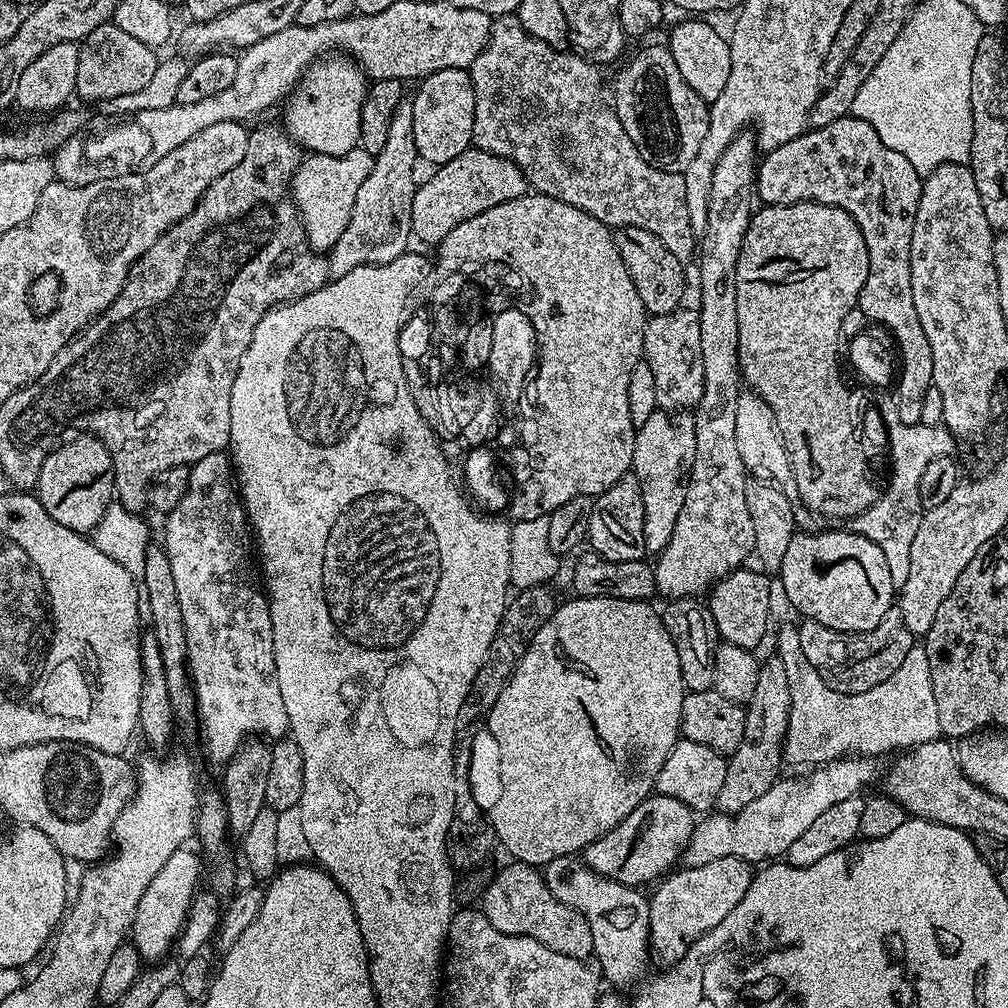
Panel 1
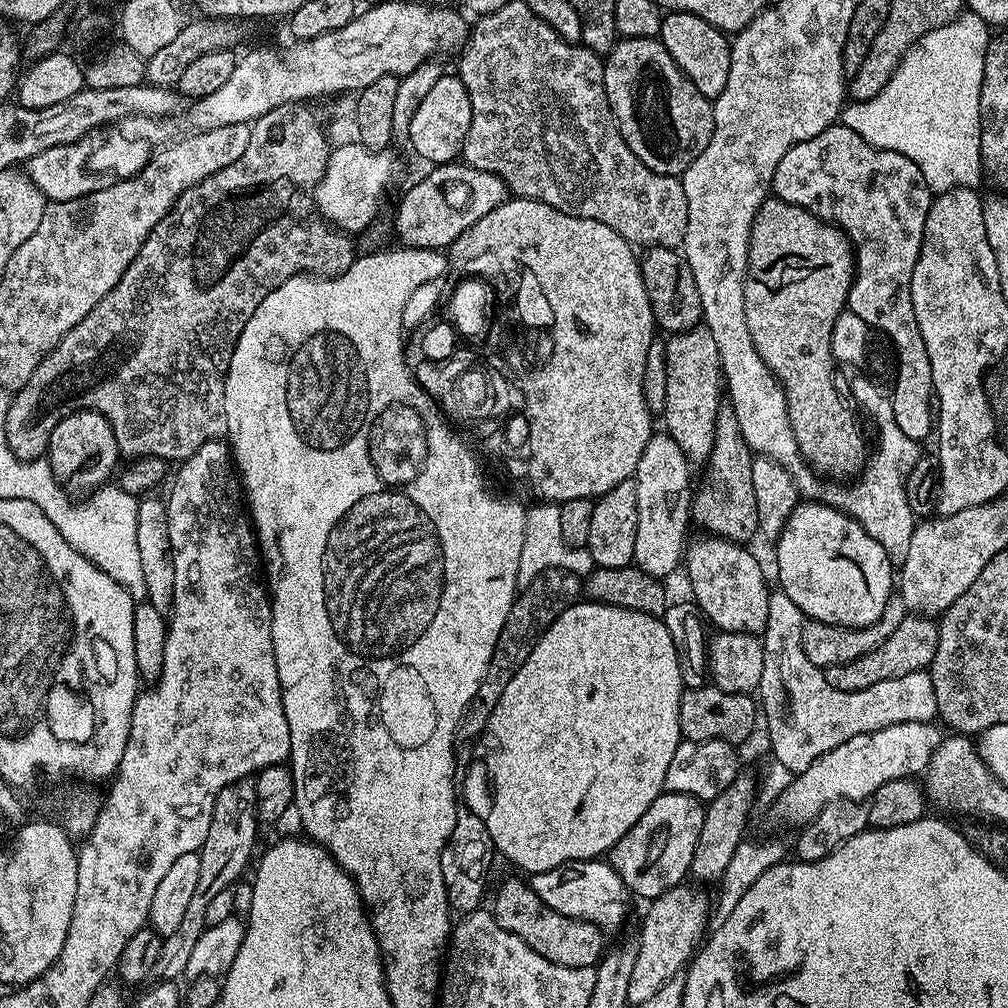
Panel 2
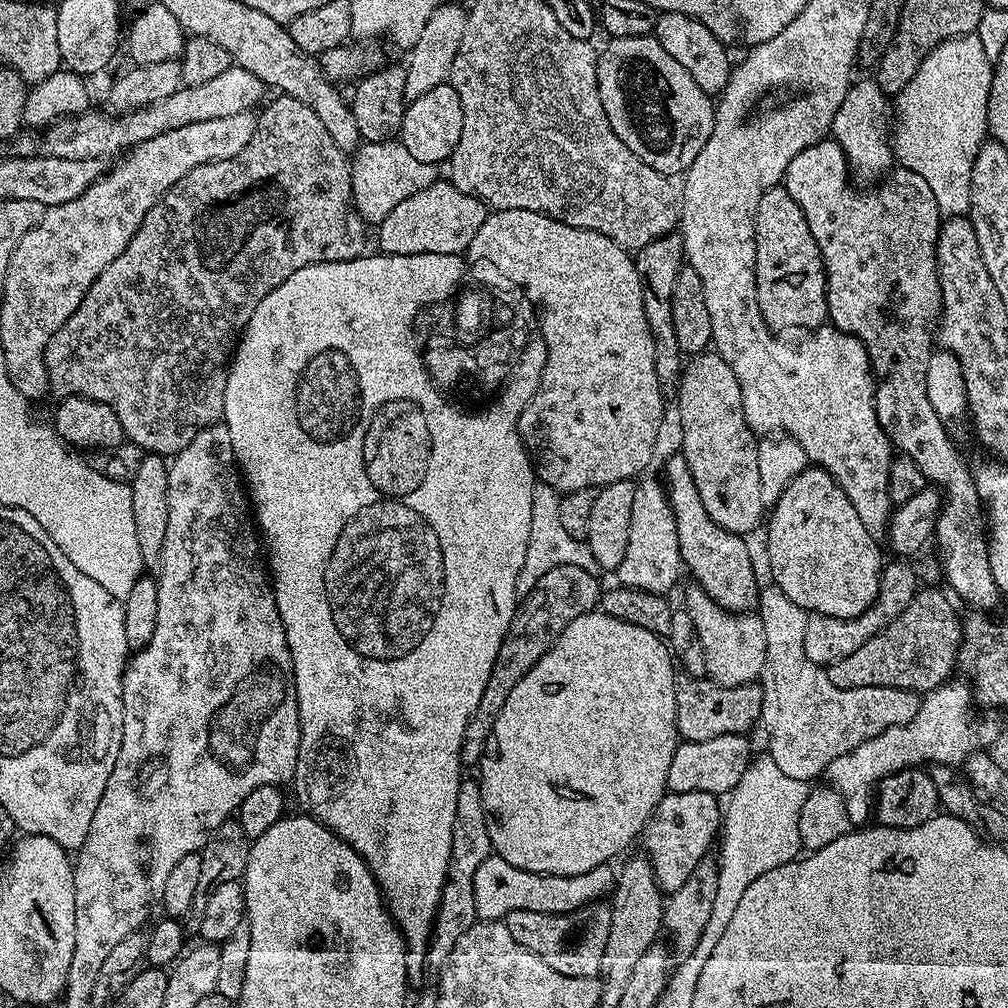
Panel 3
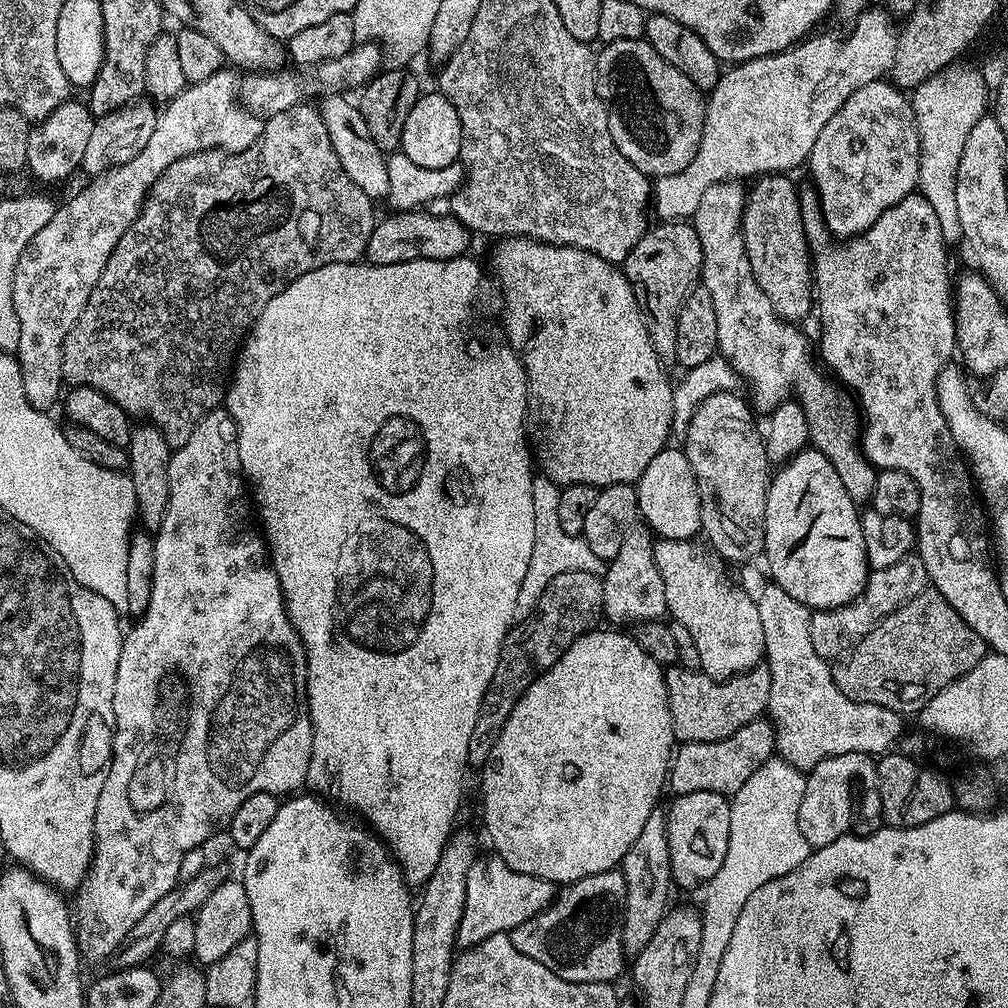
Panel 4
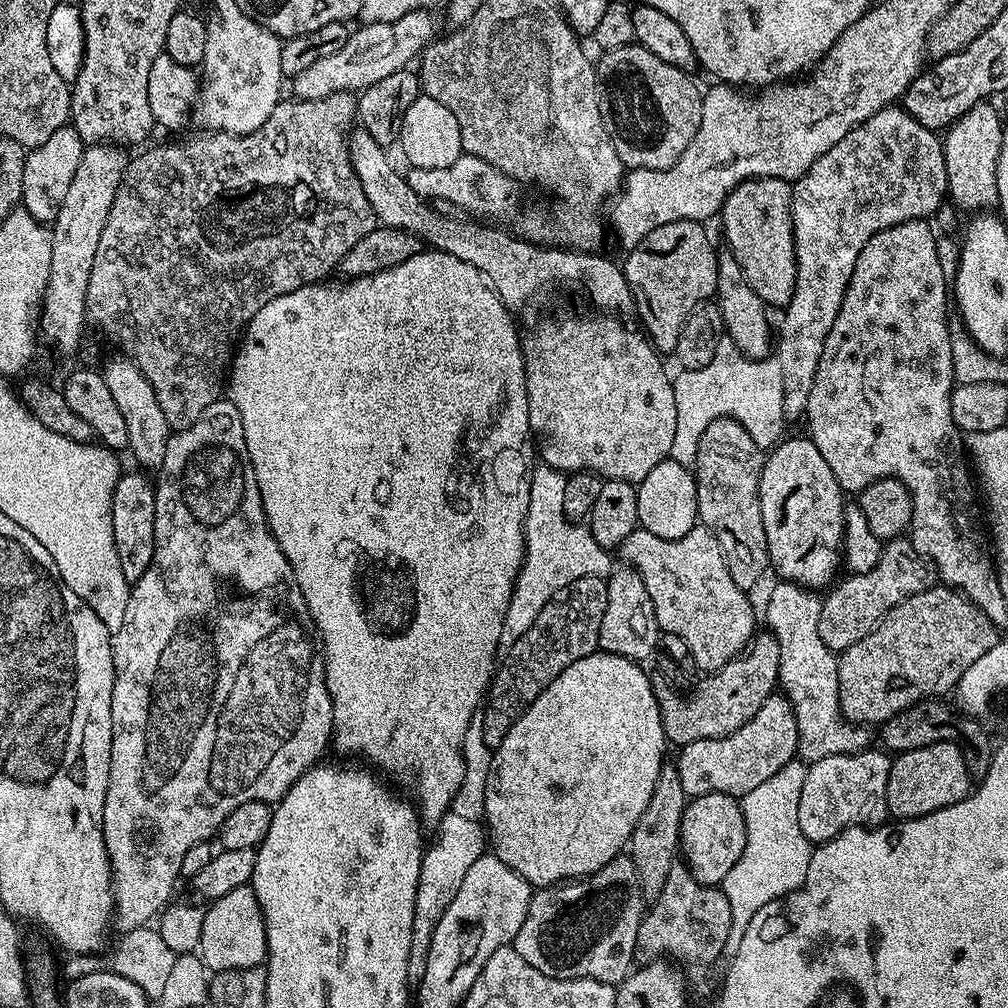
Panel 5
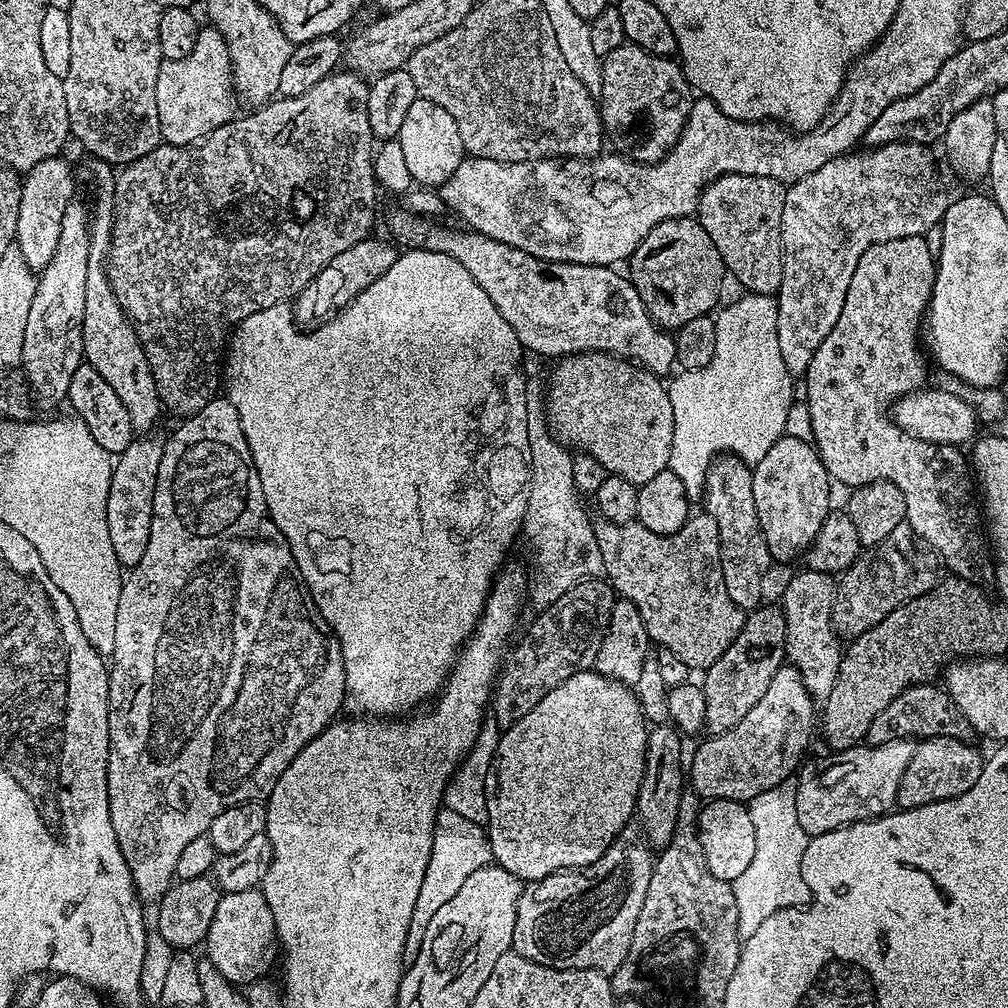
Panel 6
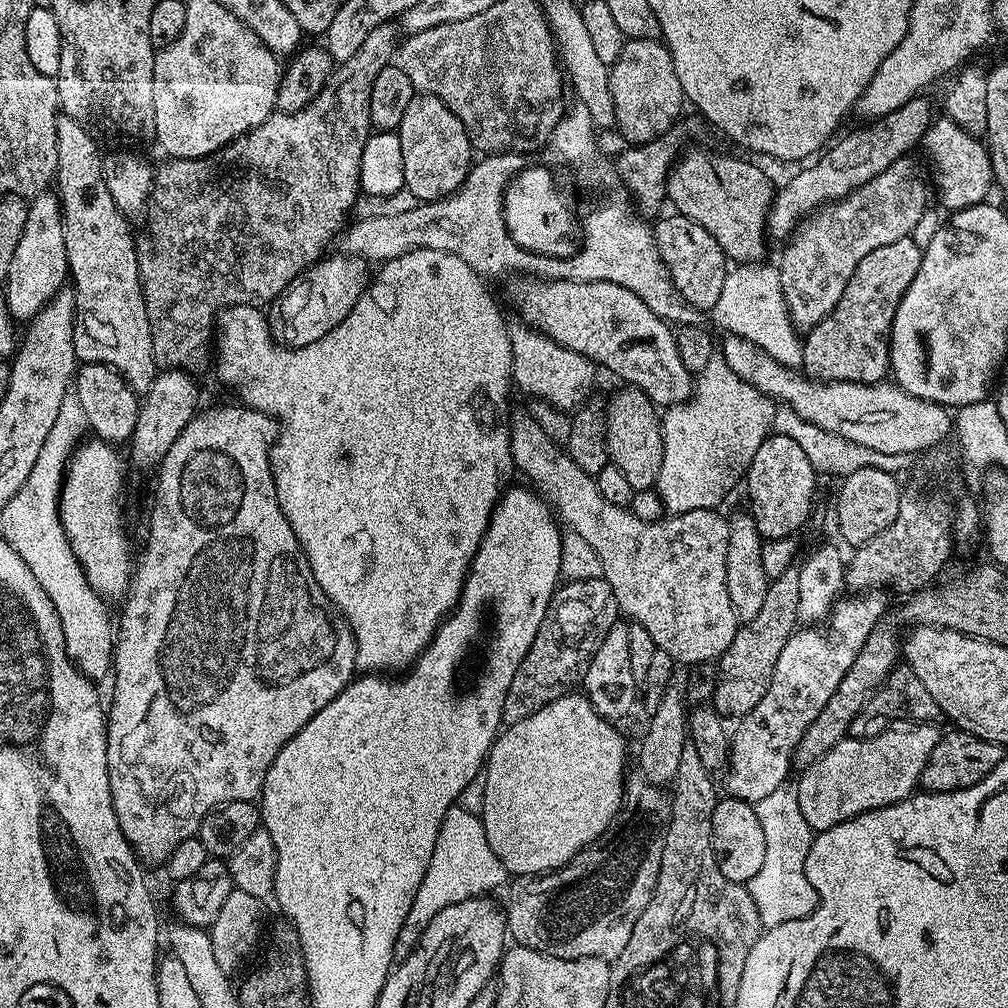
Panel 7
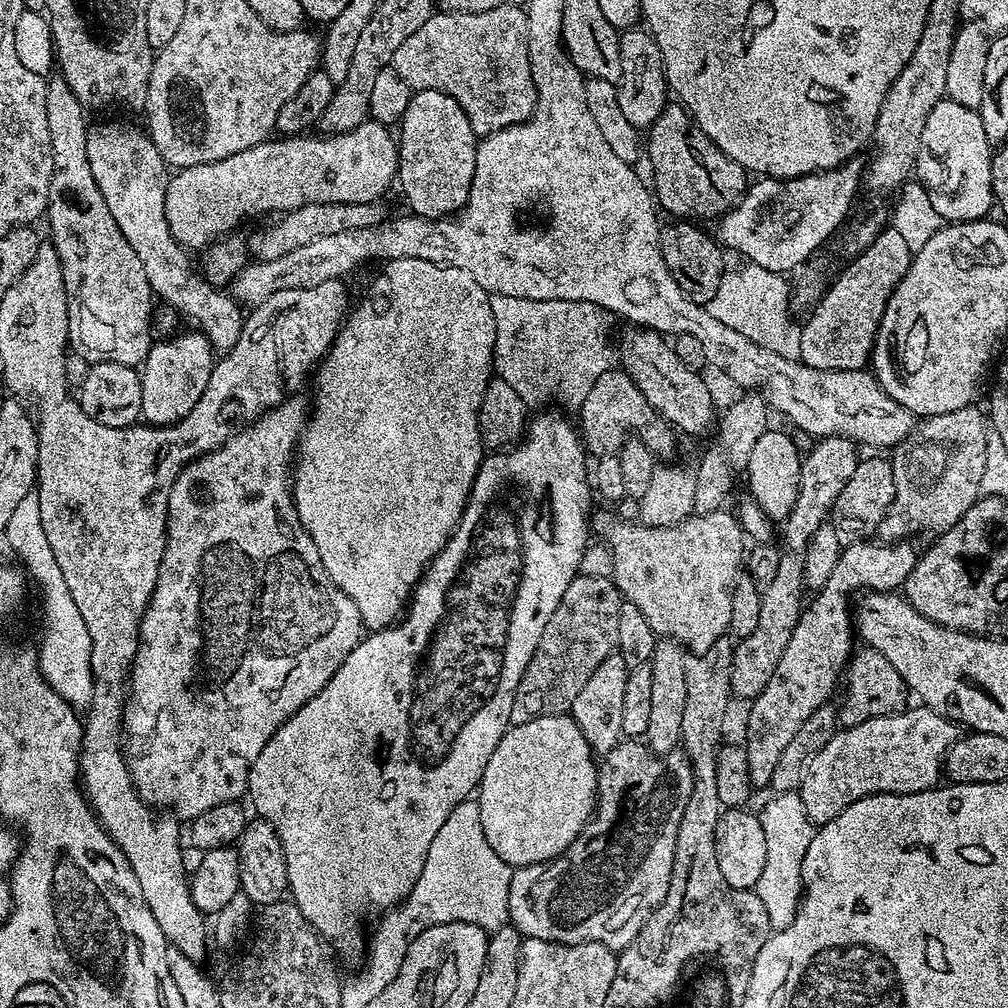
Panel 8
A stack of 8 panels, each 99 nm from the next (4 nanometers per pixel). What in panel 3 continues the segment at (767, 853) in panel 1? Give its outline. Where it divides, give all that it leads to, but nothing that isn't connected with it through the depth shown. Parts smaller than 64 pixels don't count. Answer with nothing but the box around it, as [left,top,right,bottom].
[826,682,1000,809]

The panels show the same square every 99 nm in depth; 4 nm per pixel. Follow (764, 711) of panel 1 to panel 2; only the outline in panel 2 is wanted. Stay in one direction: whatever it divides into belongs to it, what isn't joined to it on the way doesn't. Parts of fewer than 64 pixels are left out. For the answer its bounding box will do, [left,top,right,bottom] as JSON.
[690,774,758,885]

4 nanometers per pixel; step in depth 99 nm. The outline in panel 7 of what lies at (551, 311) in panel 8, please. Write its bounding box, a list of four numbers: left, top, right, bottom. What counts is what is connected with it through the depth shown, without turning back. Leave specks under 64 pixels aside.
[508,322,598,413]

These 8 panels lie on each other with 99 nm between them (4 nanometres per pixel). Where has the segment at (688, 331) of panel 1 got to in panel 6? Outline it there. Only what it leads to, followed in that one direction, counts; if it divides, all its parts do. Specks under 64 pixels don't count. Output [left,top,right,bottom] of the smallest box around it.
[703,454,774,610]

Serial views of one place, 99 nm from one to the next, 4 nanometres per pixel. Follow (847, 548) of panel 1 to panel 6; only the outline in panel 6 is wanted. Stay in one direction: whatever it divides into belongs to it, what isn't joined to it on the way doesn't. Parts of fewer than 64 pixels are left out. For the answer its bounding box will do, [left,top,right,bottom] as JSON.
[752,434,832,561]

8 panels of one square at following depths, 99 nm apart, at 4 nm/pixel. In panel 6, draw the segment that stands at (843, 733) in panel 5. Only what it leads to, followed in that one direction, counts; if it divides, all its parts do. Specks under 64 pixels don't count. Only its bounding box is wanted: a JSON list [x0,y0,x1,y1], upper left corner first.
[782,570,842,702]

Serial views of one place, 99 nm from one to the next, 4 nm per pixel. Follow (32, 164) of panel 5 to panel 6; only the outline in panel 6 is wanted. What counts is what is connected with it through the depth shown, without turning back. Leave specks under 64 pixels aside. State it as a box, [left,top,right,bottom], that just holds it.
[15,155,77,270]

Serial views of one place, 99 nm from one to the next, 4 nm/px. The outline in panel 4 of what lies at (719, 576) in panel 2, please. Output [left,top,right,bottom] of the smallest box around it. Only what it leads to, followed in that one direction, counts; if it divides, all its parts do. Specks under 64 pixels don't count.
[635,446,701,540]

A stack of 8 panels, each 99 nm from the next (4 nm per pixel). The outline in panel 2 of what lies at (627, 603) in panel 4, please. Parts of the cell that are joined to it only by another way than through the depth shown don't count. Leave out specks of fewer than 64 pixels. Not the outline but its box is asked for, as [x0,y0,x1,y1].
[632,434,693,578]

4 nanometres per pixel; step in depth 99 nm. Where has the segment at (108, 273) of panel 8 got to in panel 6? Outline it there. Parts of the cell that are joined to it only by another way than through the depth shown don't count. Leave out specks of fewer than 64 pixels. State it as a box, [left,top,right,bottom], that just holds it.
[82,159,162,434]

